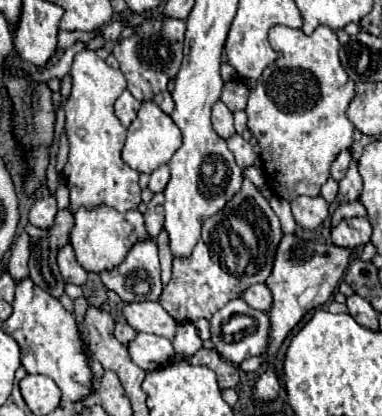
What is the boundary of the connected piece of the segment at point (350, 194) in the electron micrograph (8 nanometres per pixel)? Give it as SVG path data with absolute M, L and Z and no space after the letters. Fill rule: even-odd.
M352 160L346 176L340 180L340 196L342 196L342 202L356 202L360 198L360 192L362 192L362 178L358 174L356 162Z

